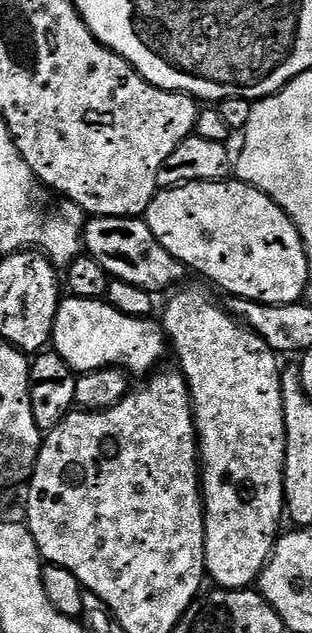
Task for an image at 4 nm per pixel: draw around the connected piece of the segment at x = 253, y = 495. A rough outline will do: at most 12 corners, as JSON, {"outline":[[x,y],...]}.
{"outline":[[199,290],[161,325],[199,440],[205,564],[259,581],[284,521],[281,362]]}

